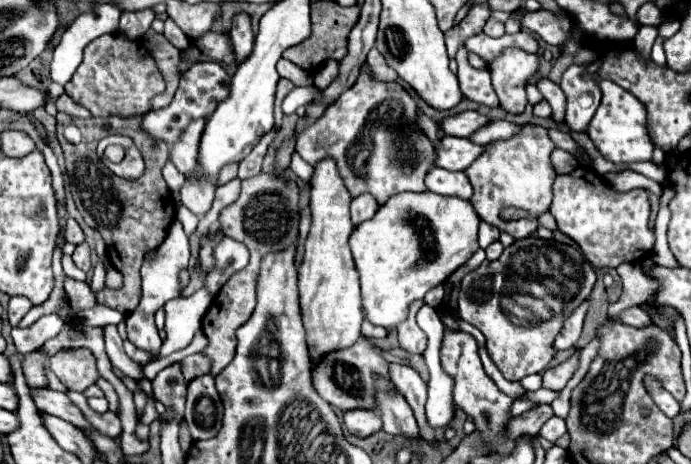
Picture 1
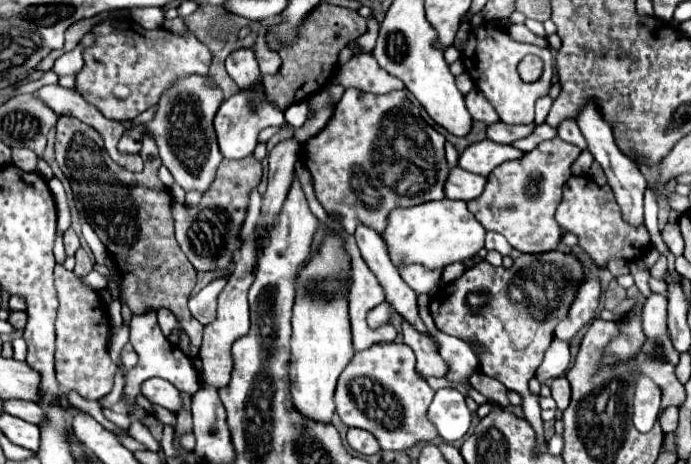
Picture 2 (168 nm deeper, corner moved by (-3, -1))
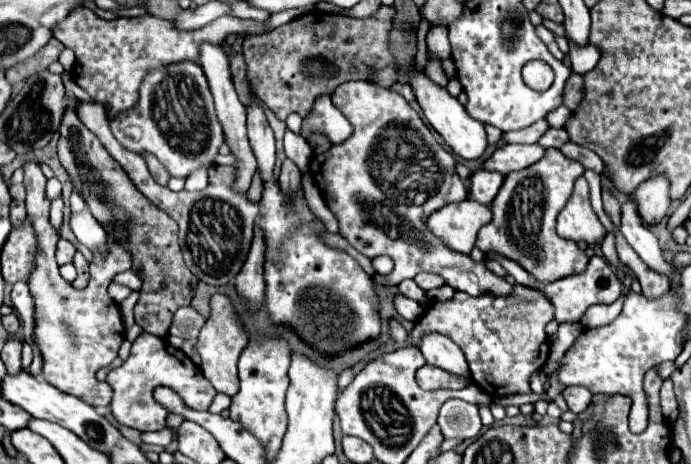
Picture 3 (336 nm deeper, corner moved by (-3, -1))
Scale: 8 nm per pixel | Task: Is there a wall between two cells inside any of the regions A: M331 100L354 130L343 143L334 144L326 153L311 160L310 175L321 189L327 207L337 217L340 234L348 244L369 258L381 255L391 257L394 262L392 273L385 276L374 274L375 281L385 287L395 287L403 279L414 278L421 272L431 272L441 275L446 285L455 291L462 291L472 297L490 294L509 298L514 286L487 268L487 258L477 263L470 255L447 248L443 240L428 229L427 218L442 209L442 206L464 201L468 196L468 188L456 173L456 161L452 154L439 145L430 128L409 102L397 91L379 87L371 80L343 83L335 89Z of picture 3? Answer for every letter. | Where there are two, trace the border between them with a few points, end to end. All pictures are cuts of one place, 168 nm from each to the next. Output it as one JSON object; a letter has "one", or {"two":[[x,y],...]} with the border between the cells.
{"A":"one"}

